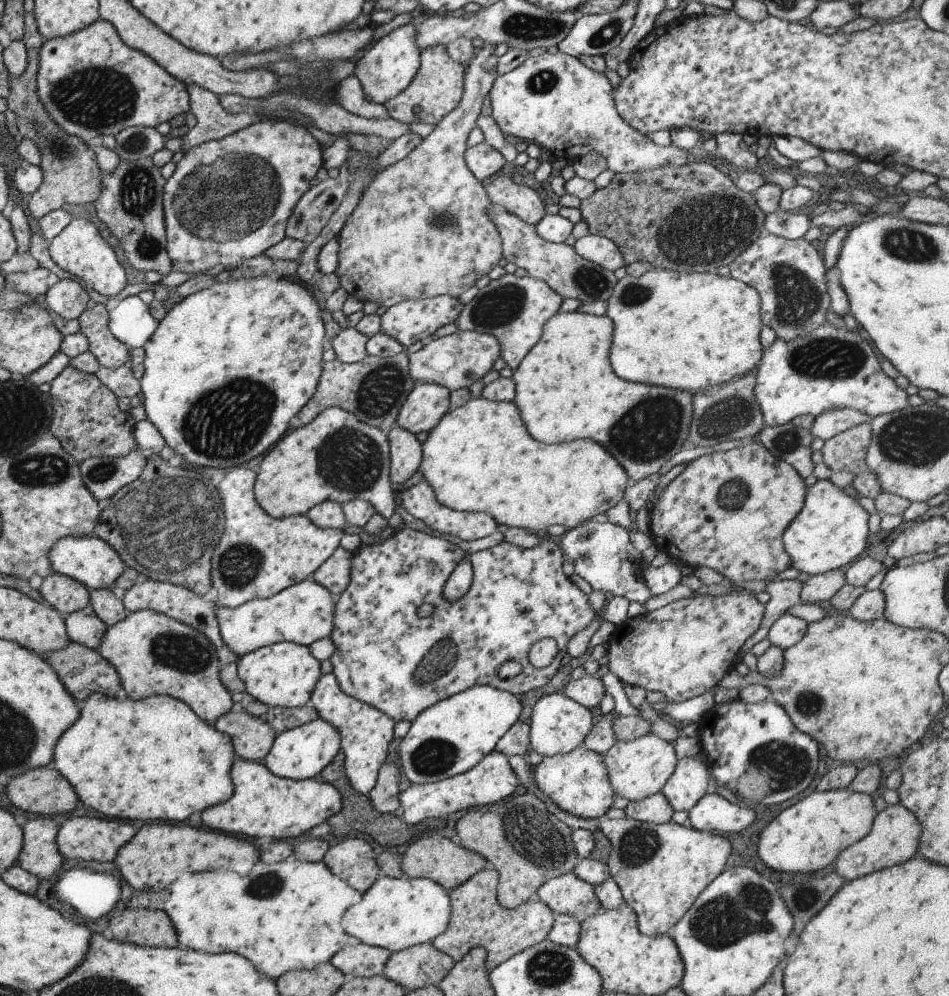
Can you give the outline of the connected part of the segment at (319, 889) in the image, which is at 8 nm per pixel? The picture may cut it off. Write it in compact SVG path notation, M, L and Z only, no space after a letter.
M289 858L281 864L259 862L243 878L229 872L181 876L167 890L169 900L163 904L163 910L177 932L178 944L209 954L235 952L247 958L253 968L257 968L257 972L263 972L273 980L287 970L309 970L317 964L323 964L341 948L359 942L343 931L340 920L344 916L343 912L360 900L361 894L357 894L340 876L333 874L323 861L308 863Z

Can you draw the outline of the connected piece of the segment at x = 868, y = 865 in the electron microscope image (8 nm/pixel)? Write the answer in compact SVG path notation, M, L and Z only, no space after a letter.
M887 805L874 816L871 830L861 840L841 851L832 865L835 866L835 872L845 880L853 880L883 868L891 868L913 858L913 854L917 852L919 834L921 825L912 812L903 805Z

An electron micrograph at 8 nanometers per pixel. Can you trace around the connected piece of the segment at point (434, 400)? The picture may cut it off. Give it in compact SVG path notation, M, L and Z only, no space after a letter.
M417 383L399 409L396 423L414 435L429 432L448 410L448 388L433 383Z

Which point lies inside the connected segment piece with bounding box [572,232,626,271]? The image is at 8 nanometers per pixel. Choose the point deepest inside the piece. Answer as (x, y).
(595, 248)

